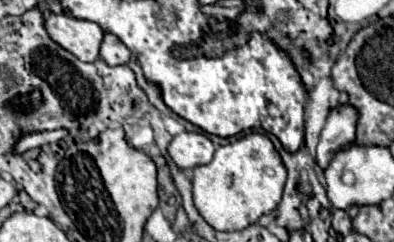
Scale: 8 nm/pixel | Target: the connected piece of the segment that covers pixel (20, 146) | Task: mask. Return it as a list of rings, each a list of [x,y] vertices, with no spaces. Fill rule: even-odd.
[[[54,130],[54,132],[36,132],[36,134],[28,134],[28,136],[22,136],[16,144],[16,154],[22,154],[30,148],[38,148],[42,144],[50,144],[50,142],[58,142],[66,136],[68,132],[66,130]]]

